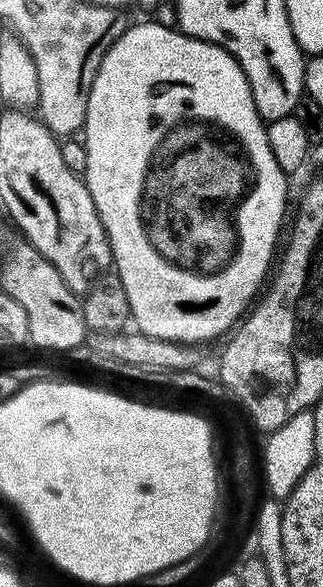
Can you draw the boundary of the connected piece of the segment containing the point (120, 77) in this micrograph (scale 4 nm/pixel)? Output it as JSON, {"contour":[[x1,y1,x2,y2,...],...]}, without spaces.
{"contour":[[150,20,141,22,138,26,130,25,125,34,119,36,106,51,97,68,94,83,91,84,90,99,87,100,83,127,87,168,83,179,90,190,91,199,94,200,95,212,102,221,107,240,110,241,112,269,117,270,116,281,120,282,129,301,132,325,140,333,159,340,209,344,212,343,212,338,219,337,221,333,224,335,258,297,274,261,273,249,277,246,277,233,285,218,285,197,289,194,289,186,285,183,288,182,287,175,281,171,279,164,275,164,275,155,271,153,271,144,267,144,265,128,266,123,255,108,255,100,251,96,251,88,247,84,243,68,222,46,192,38,173,26,162,26,160,22]]}

